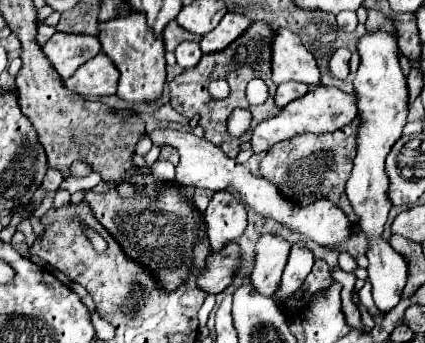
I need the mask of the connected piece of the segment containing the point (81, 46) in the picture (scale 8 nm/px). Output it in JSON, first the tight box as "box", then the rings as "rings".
{"box":[43,32,101,80],"rings":[[[57,32],[45,46],[43,52],[51,60],[57,74],[67,80],[79,66],[101,52],[101,42],[91,34],[63,34]]]}

